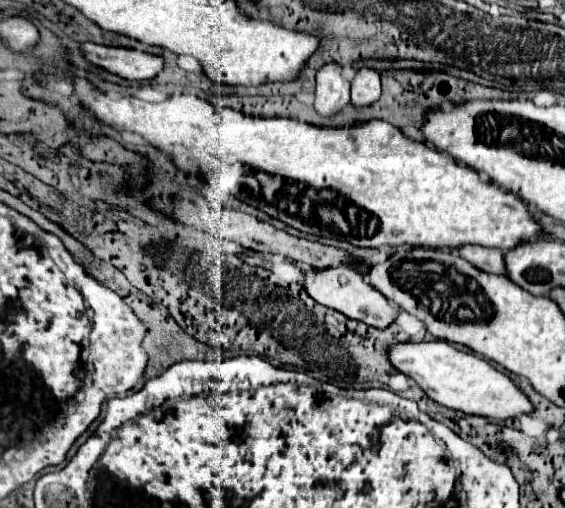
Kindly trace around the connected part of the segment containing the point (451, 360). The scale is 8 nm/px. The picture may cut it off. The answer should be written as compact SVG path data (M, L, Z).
M448 341L394 345L390 361L400 373L412 377L432 401L448 409L490 419L516 419L534 411L530 399L506 373L494 369L488 361L476 355L458 351Z

